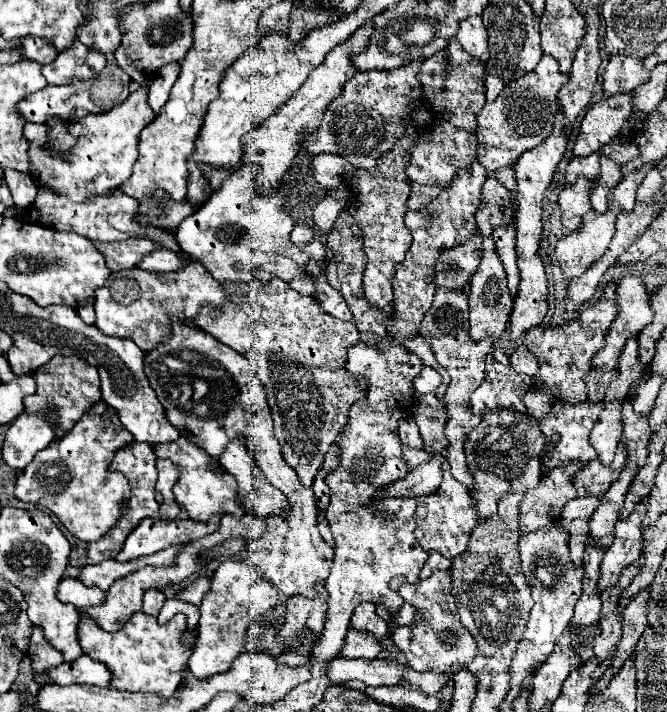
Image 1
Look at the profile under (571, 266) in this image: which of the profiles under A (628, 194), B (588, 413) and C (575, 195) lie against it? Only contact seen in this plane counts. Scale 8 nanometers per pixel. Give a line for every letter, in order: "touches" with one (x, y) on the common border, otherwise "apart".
A: touches (617, 204)
B: apart
C: touches (581, 224)

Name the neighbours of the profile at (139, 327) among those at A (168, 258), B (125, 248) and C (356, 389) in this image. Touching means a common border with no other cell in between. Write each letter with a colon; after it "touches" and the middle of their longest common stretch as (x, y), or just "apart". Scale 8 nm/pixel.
A: touches (163, 272)
B: touches (124, 269)
C: touches (214, 308)

